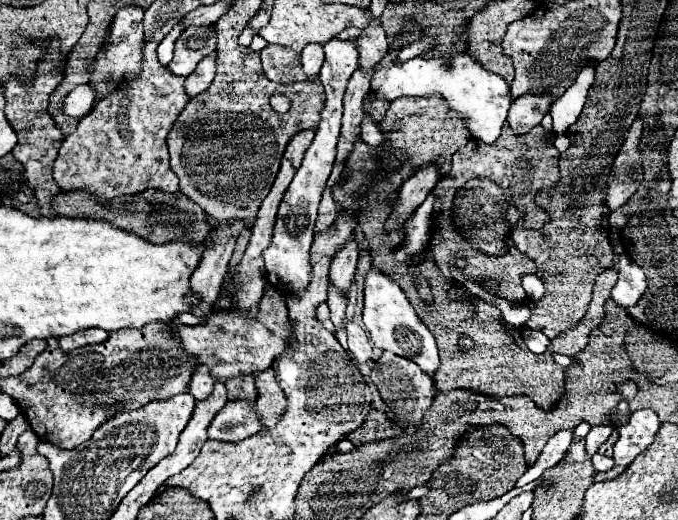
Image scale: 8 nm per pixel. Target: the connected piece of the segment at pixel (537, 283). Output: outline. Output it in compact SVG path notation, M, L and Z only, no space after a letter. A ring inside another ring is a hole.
M525 274L522 276L522 286L532 301L537 301L543 297L545 288L543 282L536 274Z

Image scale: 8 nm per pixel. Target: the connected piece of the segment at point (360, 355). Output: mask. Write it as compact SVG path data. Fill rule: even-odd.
M345 323L345 331L347 331L347 341L349 341L349 351L357 359L357 363L371 361L373 345L367 333L357 323Z

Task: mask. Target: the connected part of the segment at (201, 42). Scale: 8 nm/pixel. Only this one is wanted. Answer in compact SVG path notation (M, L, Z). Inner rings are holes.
M187 27L175 43L175 57L169 69L175 75L187 77L195 71L197 63L217 49L215 27Z

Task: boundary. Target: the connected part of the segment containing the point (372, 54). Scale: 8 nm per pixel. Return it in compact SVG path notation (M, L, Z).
M369 21L369 25L361 31L361 37L355 39L353 43L359 49L359 67L363 67L363 69L379 63L379 59L389 49L385 31L383 31L381 23L375 23L375 21Z

